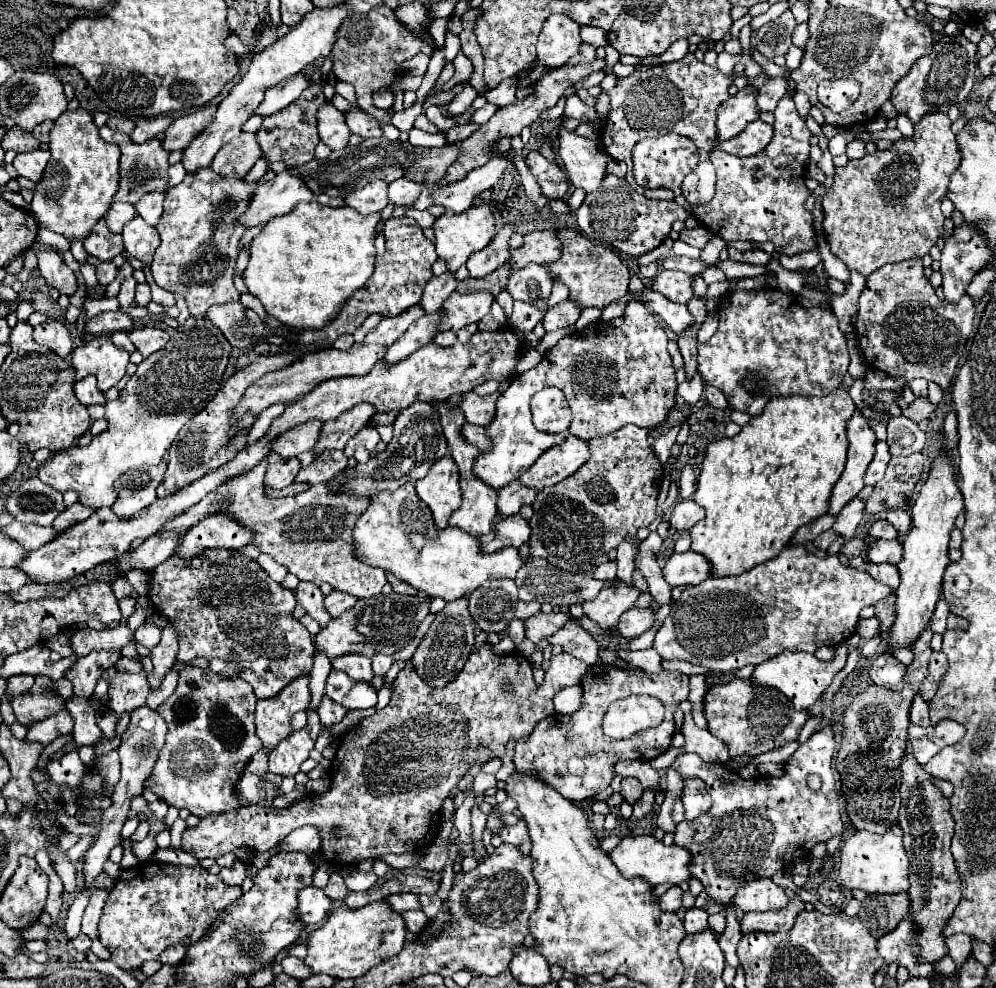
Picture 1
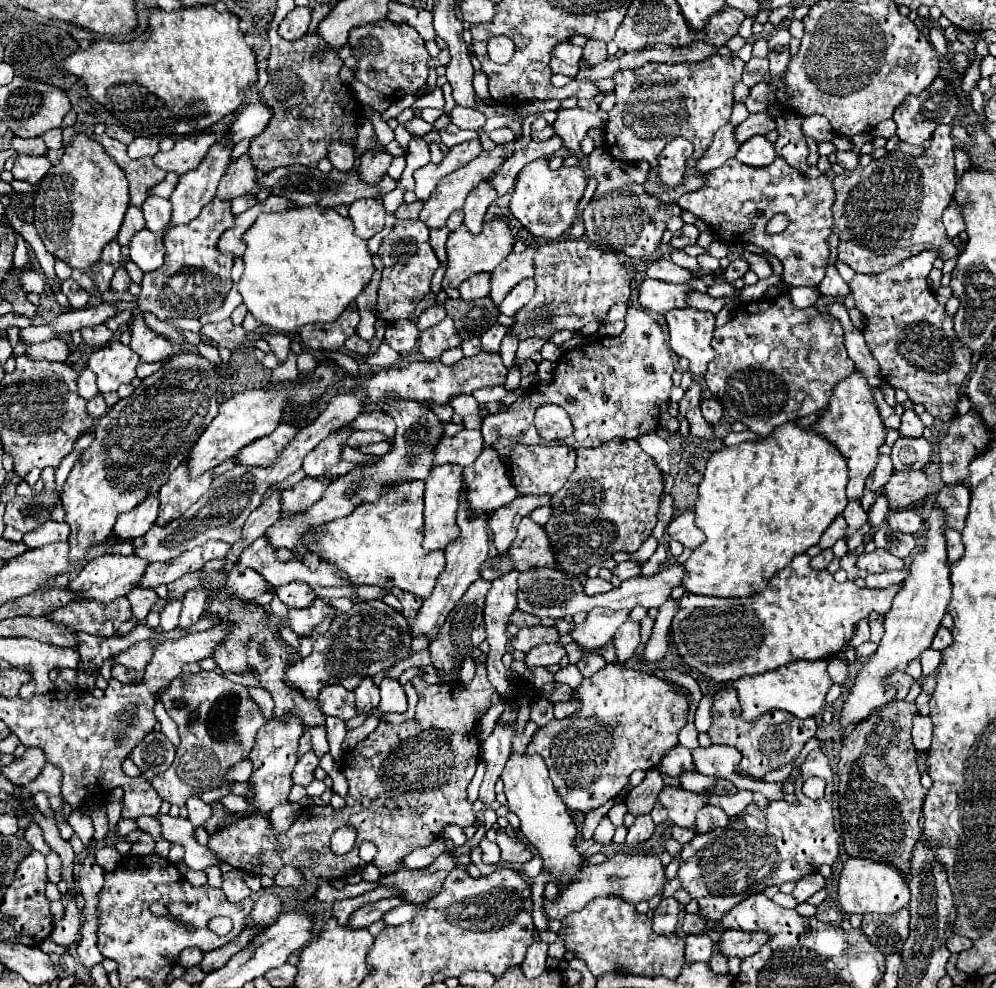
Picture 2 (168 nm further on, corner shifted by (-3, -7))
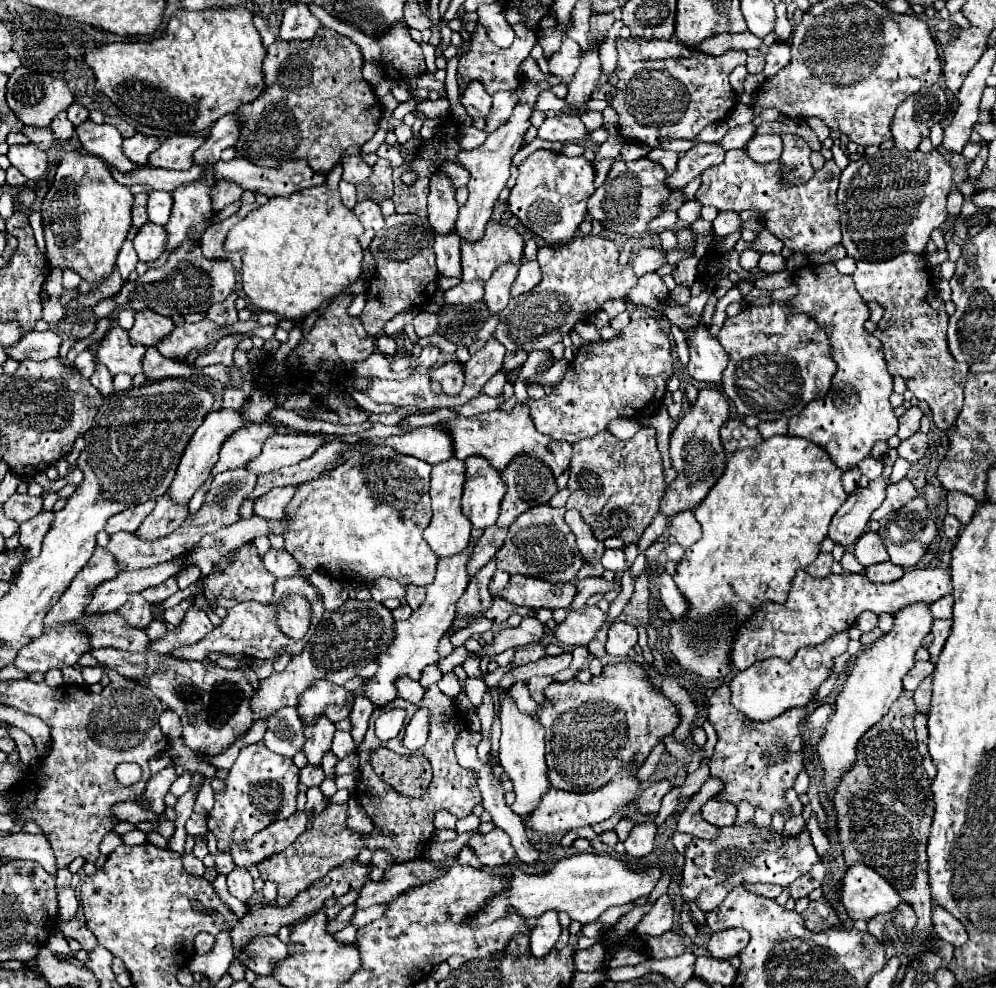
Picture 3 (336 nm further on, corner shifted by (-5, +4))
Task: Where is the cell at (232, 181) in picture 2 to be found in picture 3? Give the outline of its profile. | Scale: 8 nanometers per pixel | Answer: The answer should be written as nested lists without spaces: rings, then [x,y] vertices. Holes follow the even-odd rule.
[[[224,180],[224,182],[216,182],[216,186],[214,186],[212,192],[210,192],[214,210],[222,210],[224,206],[228,206],[228,204],[240,200],[242,192],[244,192],[242,186],[238,186],[236,182],[228,182],[228,180]]]

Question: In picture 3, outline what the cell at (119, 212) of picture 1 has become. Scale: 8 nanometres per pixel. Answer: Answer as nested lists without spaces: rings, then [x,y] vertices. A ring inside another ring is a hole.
[[[136,194],[134,208],[132,208],[132,226],[134,226],[134,228],[140,228],[142,224],[146,224],[146,222],[148,222],[148,214],[146,214],[146,200],[148,200],[148,194]]]

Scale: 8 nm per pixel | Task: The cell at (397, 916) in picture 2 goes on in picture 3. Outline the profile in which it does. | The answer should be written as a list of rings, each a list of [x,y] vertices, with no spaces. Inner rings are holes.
[[[376,904],[376,906],[370,906],[370,908],[356,910],[356,914],[352,918],[352,924],[358,926],[358,928],[362,928],[362,926],[366,926],[366,924],[382,918],[386,914],[386,910],[388,910],[388,904]]]

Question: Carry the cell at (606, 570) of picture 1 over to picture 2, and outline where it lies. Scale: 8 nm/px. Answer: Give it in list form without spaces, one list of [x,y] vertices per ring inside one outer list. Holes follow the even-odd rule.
[[[596,577],[596,579],[588,579],[586,585],[584,585],[584,593],[588,595],[598,595],[598,593],[604,593],[604,591],[610,591],[612,589],[612,583]]]

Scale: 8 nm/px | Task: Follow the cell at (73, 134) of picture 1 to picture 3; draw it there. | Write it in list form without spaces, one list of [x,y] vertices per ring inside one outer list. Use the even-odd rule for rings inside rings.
[[[86,152],[64,154],[40,208],[50,264],[72,268],[84,280],[98,284],[114,268],[118,250],[130,230],[132,204],[130,188],[114,180],[102,158]]]

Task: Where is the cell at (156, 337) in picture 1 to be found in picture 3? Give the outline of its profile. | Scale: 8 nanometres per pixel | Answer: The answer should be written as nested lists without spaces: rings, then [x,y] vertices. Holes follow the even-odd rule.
[[[140,310],[136,312],[136,320],[130,334],[130,340],[134,344],[142,346],[154,346],[162,342],[166,336],[170,336],[174,330],[174,324],[170,318],[156,314],[154,310]]]

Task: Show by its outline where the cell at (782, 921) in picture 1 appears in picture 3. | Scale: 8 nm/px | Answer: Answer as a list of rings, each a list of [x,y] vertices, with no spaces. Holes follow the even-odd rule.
[[[740,928],[714,932],[708,942],[708,954],[718,960],[728,960],[732,956],[738,956],[746,948],[748,940],[750,940],[750,934]]]

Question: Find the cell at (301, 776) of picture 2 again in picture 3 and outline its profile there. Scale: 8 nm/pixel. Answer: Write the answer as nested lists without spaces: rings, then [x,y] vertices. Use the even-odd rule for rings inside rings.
[[[306,764],[306,766],[300,770],[300,782],[306,784],[306,786],[320,786],[322,780],[324,780],[324,770],[322,770],[320,766]]]

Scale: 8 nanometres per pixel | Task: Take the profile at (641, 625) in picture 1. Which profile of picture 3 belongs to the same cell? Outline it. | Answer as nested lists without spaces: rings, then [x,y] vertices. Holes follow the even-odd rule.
[[[616,622],[608,630],[608,642],[606,642],[606,652],[612,656],[626,658],[630,648],[634,648],[638,642],[638,632],[632,624]]]

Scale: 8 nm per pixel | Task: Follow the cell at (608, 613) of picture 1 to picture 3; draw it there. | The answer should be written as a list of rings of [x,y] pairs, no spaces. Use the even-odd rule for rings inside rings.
[[[584,606],[580,610],[570,610],[566,620],[554,628],[554,636],[564,646],[586,646],[590,644],[600,628],[604,626],[608,614],[598,606]]]

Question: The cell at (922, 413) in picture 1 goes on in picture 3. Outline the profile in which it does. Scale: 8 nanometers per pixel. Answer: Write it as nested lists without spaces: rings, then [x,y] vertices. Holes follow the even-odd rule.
[[[910,406],[902,416],[900,416],[900,428],[898,428],[898,438],[906,440],[912,434],[920,430],[920,420],[922,420],[922,410],[918,406]]]

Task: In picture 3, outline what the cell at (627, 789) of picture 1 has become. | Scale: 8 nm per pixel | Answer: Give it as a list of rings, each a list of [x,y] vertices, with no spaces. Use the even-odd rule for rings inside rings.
[[[668,780],[652,782],[646,790],[642,790],[642,794],[640,794],[638,800],[636,800],[640,814],[656,814],[656,812],[660,810],[660,800],[662,800],[664,794],[668,794],[670,790],[672,790],[672,788],[670,788],[670,782],[668,782]]]

